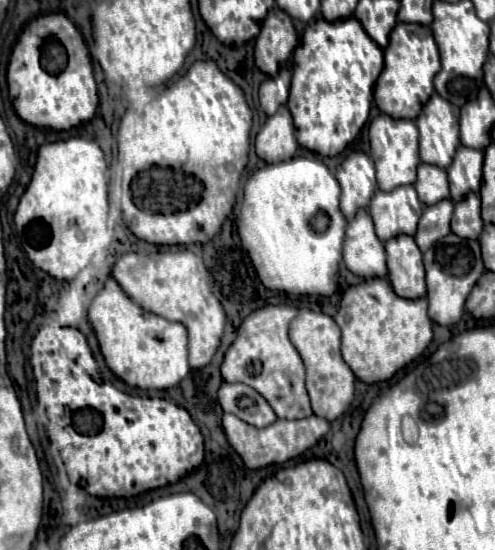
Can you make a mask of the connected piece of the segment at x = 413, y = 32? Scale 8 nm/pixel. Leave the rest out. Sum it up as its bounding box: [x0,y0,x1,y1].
[375,23,439,119]

